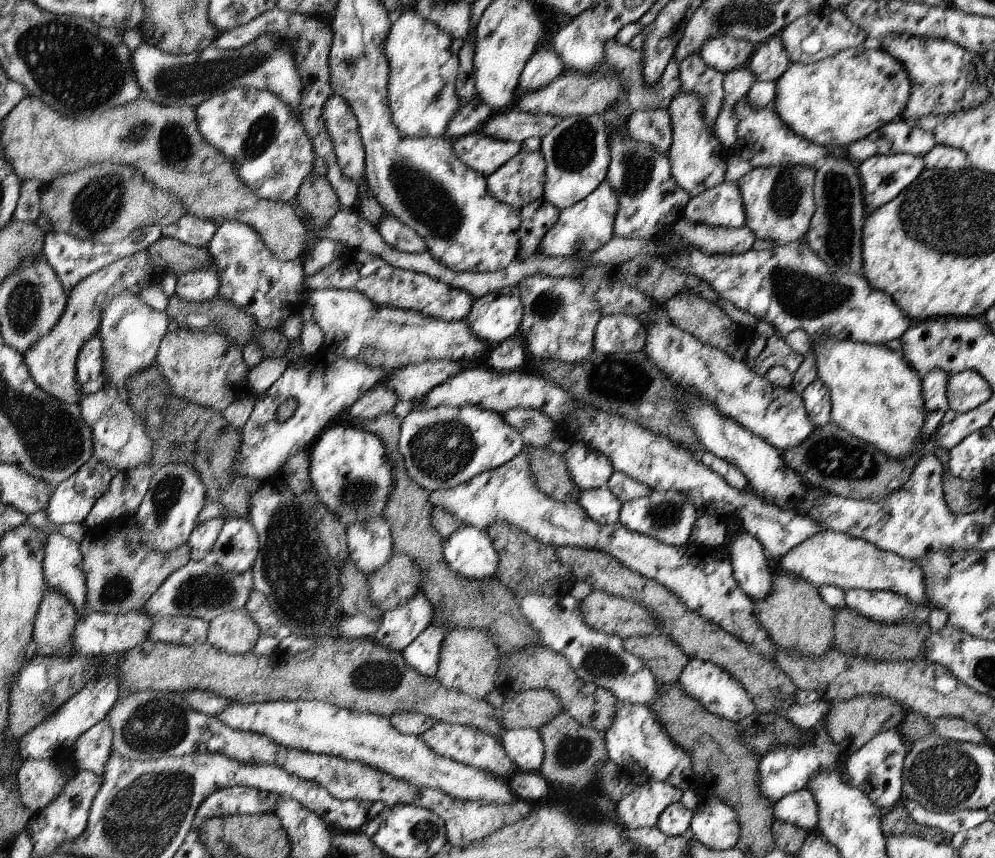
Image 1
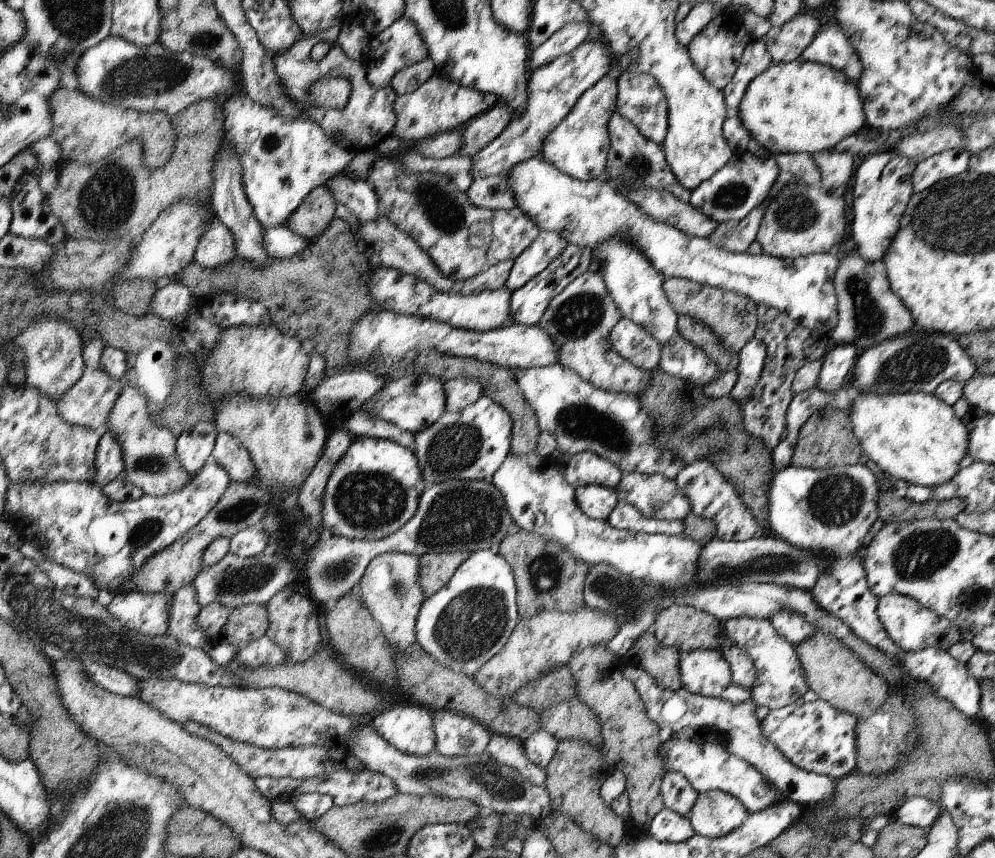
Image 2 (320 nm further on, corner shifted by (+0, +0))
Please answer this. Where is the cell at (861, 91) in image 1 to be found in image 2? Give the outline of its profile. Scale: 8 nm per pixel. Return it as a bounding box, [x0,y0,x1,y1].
[738,58,867,156]

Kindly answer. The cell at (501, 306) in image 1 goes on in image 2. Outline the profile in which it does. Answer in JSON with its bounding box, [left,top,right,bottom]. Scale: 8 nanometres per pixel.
[511,244,591,325]

